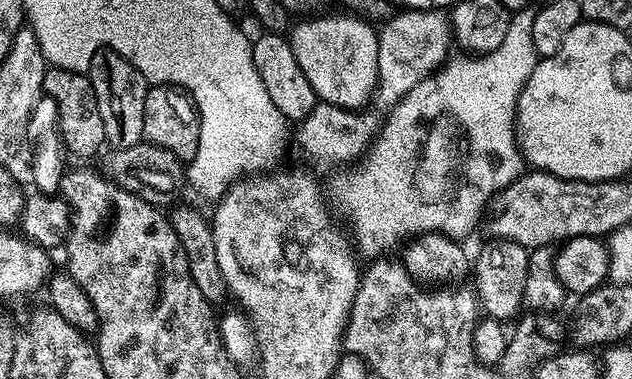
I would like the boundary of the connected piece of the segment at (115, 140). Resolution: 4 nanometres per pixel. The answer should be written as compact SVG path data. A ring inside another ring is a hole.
M99 48L92 58L88 73L92 90L96 94L96 106L100 106L100 118L104 118L106 144L111 149L127 148L143 143L144 102L148 82L127 60L111 48Z

